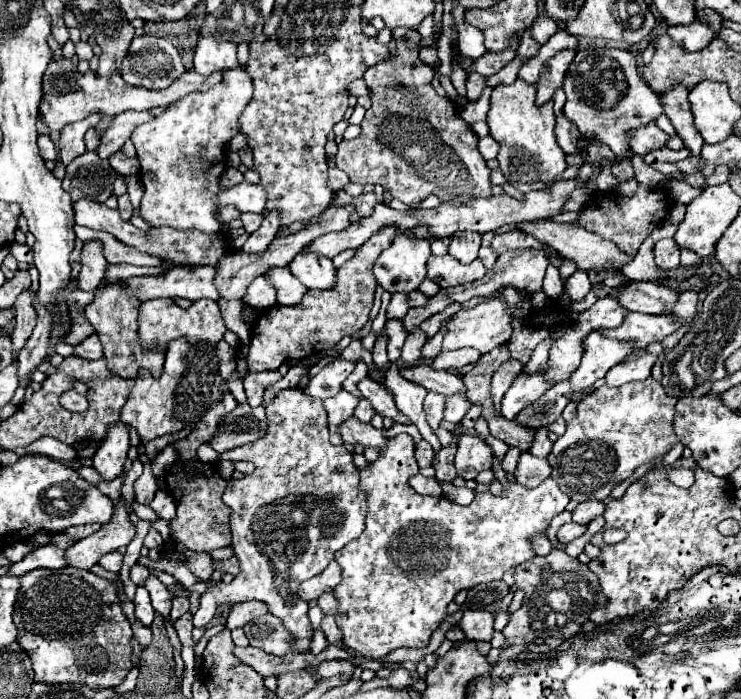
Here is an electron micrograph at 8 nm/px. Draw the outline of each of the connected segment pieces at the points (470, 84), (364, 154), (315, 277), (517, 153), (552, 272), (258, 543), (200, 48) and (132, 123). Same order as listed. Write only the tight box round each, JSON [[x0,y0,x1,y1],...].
[[466,74,484,102],[336,38,492,204],[288,254,336,290],[488,78,566,188],[542,264,564,298],[194,388,368,652],[194,36,240,76],[98,110,154,160]]

